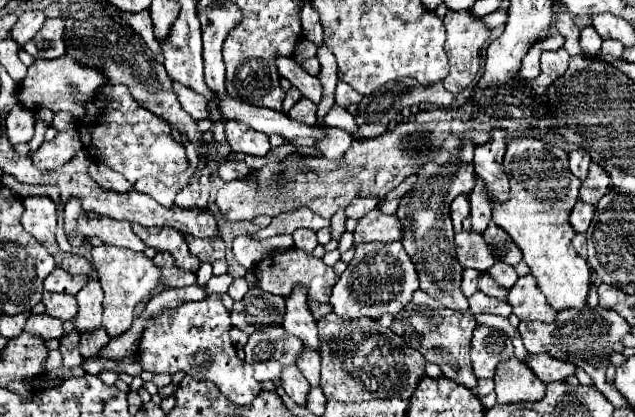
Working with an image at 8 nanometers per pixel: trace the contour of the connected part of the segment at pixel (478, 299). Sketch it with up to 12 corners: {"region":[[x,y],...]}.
{"region":[[484,292],[468,298],[472,314],[498,314],[508,318],[512,308]]}

